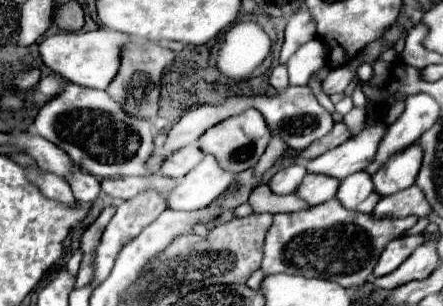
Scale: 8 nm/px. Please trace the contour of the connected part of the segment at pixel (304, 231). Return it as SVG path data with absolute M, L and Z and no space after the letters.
M336 198L310 210L292 214L276 214L266 234L262 272L270 274L302 274L340 284L342 288L360 288L368 282L382 250L388 242L402 238L416 224L416 216L406 218L374 218L372 214L346 210Z

